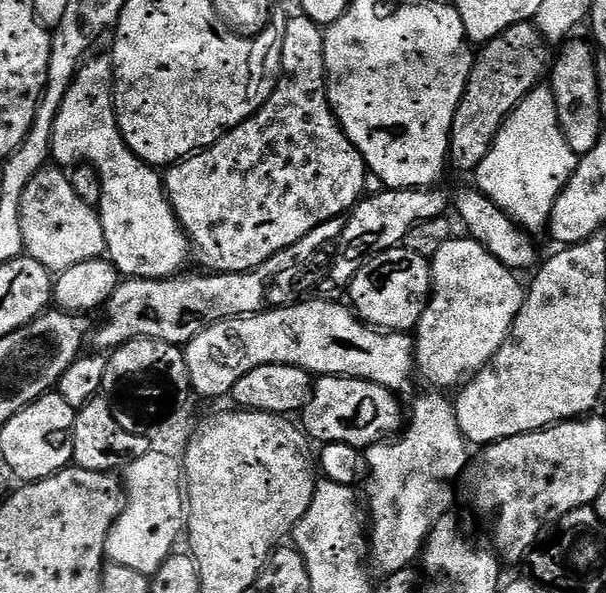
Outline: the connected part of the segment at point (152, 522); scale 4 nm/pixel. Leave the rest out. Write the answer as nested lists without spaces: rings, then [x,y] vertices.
[[[152,450],[145,453],[145,457],[130,463],[122,472],[121,479],[125,484],[127,503],[123,506],[119,520],[111,526],[104,554],[110,562],[125,565],[126,568],[150,577],[176,550],[175,542],[178,539],[180,542],[185,531],[185,471],[180,460],[164,457],[161,453]]]

